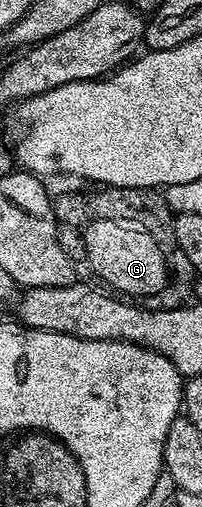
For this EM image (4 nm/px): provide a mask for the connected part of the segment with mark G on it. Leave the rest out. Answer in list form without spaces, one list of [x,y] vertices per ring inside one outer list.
[[[96,220],[85,227],[84,233],[82,246],[86,249],[86,262],[100,281],[111,286],[111,291],[122,296],[135,294],[138,298],[149,299],[161,294],[168,285],[166,256],[144,228],[120,220]]]

